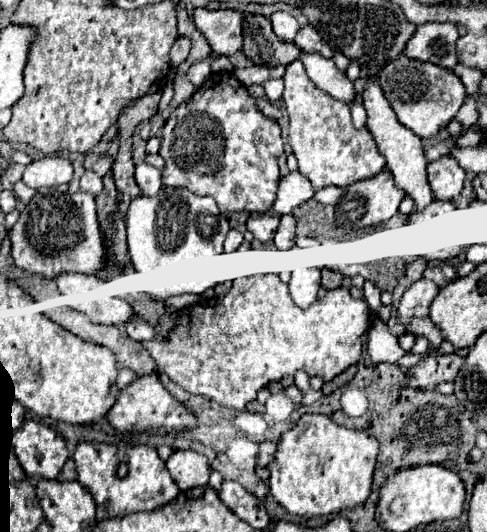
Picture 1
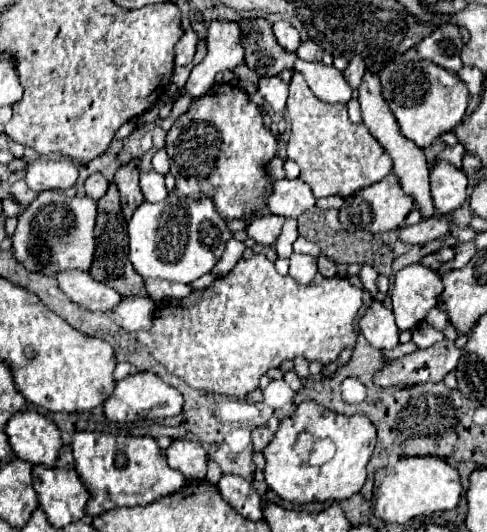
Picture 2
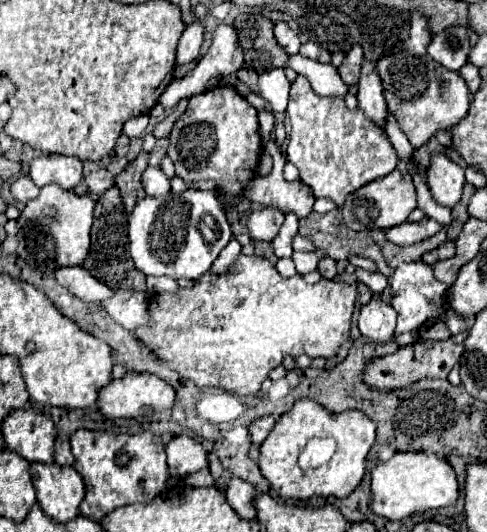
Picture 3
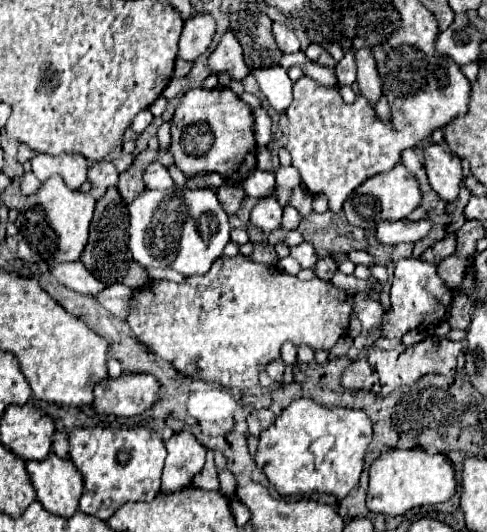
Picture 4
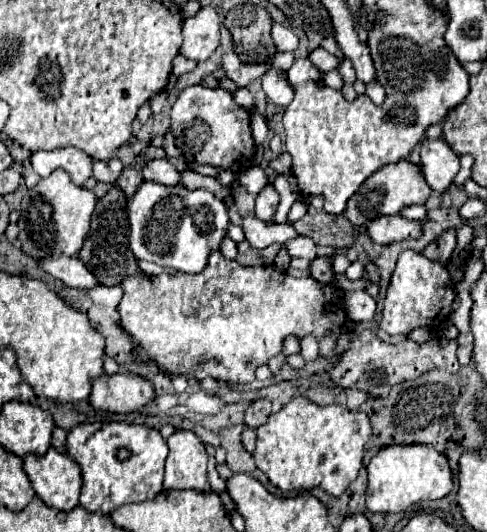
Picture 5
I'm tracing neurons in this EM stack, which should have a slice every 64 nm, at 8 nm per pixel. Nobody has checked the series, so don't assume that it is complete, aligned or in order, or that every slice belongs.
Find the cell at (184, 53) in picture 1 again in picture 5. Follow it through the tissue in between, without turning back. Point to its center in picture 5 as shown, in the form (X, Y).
(201, 39)

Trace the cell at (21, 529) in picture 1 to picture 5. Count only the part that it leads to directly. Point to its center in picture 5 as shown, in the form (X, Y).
(1, 476)

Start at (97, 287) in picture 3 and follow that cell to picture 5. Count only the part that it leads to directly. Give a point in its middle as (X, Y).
(70, 271)

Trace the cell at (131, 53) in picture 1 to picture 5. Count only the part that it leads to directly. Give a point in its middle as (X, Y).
(76, 67)

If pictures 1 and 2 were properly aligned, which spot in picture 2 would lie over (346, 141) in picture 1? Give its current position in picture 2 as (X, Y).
(347, 148)

